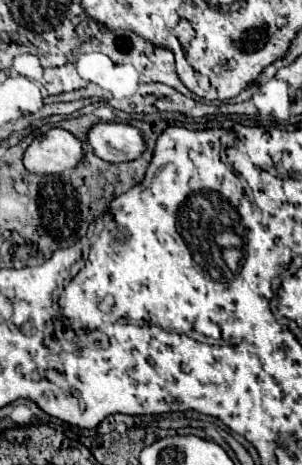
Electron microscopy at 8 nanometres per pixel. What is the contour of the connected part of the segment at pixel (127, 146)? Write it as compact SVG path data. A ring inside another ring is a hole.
M96 123L86 135L94 155L110 163L132 161L140 157L146 147L142 133L128 123Z

